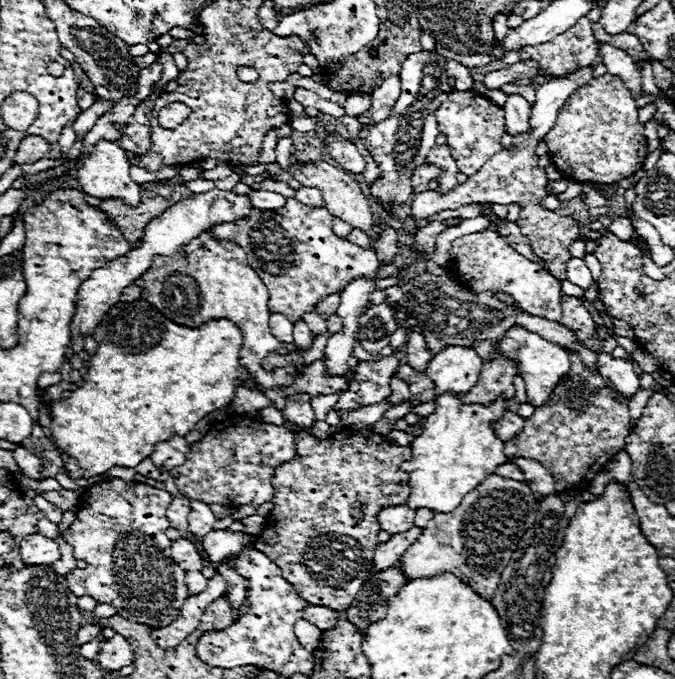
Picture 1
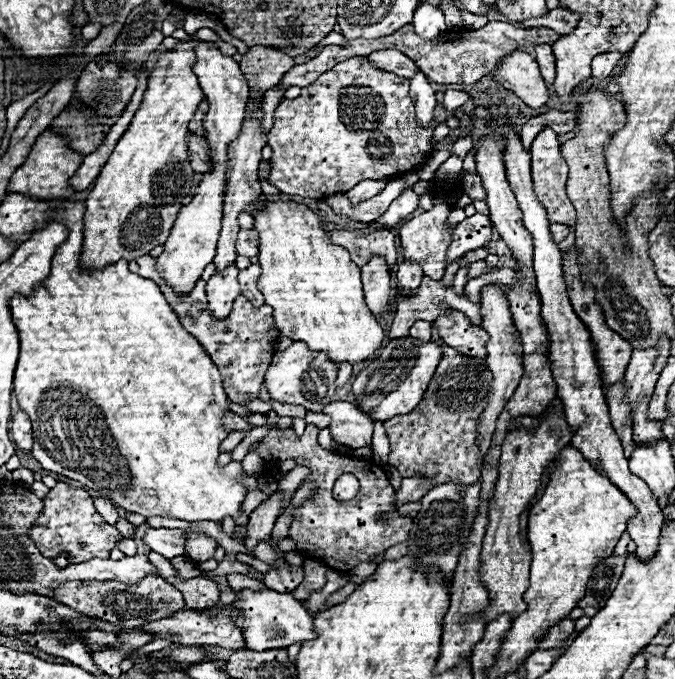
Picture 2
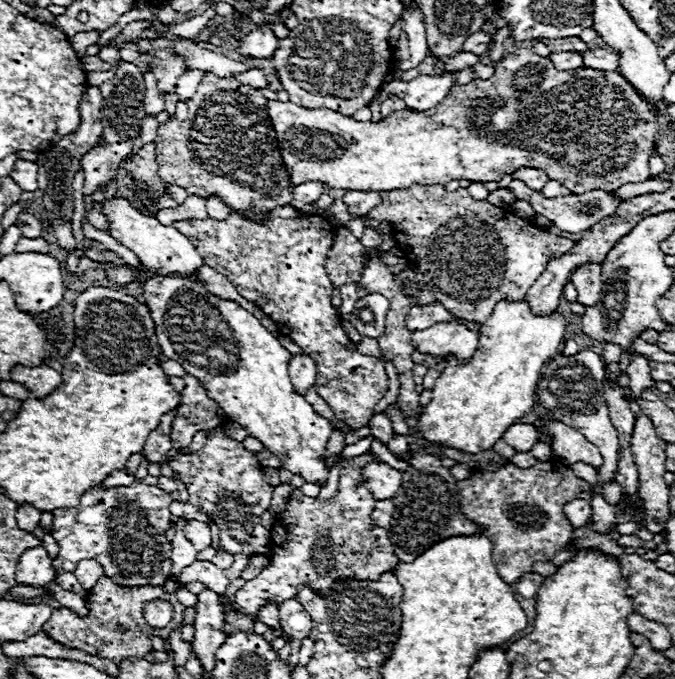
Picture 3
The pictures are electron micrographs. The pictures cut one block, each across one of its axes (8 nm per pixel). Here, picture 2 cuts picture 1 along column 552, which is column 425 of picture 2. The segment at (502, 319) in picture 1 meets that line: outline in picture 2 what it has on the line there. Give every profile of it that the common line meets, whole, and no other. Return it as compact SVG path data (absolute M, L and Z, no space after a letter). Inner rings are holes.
M416 320L414 326L410 328L410 336L412 336L412 338L418 338L418 340L422 340L422 342L430 342L430 328L432 328L430 322Z

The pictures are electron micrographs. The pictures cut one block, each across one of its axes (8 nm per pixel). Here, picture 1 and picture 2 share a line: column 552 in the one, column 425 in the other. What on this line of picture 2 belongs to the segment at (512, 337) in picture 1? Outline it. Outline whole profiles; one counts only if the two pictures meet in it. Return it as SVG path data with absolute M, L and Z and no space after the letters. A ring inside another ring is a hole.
M412 336L390 340L376 356L366 362L354 380L352 392L356 396L358 408L372 420L390 420L390 416L412 412L420 404L426 384L440 362L440 344L442 342L422 342Z

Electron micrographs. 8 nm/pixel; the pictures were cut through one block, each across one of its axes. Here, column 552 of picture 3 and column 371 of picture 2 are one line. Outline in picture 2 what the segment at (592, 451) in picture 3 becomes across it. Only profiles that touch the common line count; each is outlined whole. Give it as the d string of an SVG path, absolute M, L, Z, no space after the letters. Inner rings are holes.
M342 400L330 402L322 412L330 414L332 424L328 428L338 444L346 444L350 448L372 446L374 420L370 420L354 404L342 402Z

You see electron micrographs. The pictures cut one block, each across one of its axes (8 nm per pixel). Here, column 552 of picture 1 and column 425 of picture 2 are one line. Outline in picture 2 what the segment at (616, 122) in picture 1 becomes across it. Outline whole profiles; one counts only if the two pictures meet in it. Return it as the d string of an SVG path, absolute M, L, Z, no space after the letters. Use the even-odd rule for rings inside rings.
M354 56L324 72L314 84L302 88L298 98L280 102L274 112L274 126L268 132L268 144L272 146L272 172L268 182L282 194L322 200L336 192L348 192L362 180L402 178L406 172L418 170L428 162L432 156L434 128L446 120L446 108L436 106L434 124L422 128L408 96L408 80L392 72L378 72L364 56Z

